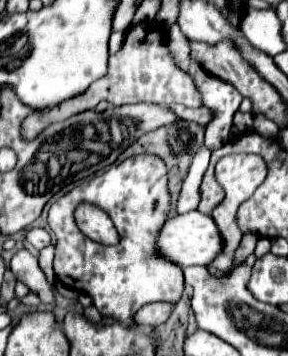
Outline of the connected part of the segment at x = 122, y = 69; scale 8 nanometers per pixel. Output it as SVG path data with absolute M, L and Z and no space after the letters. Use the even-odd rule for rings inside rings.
M137 23L127 33L121 51L117 51L115 55L109 57L109 73L105 77L95 81L83 95L73 97L73 99L53 107L47 113L29 115L21 123L21 135L31 141L51 123L65 121L65 119L73 117L75 113L95 109L99 101L107 101L113 107L127 105L127 103L161 103L161 105L183 103L185 107L201 107L201 95L199 95L193 79L173 63L169 49L167 49L167 43L163 41L161 33L157 33L157 37L155 37L155 25L153 23ZM139 37L149 39L149 41L139 43Z

